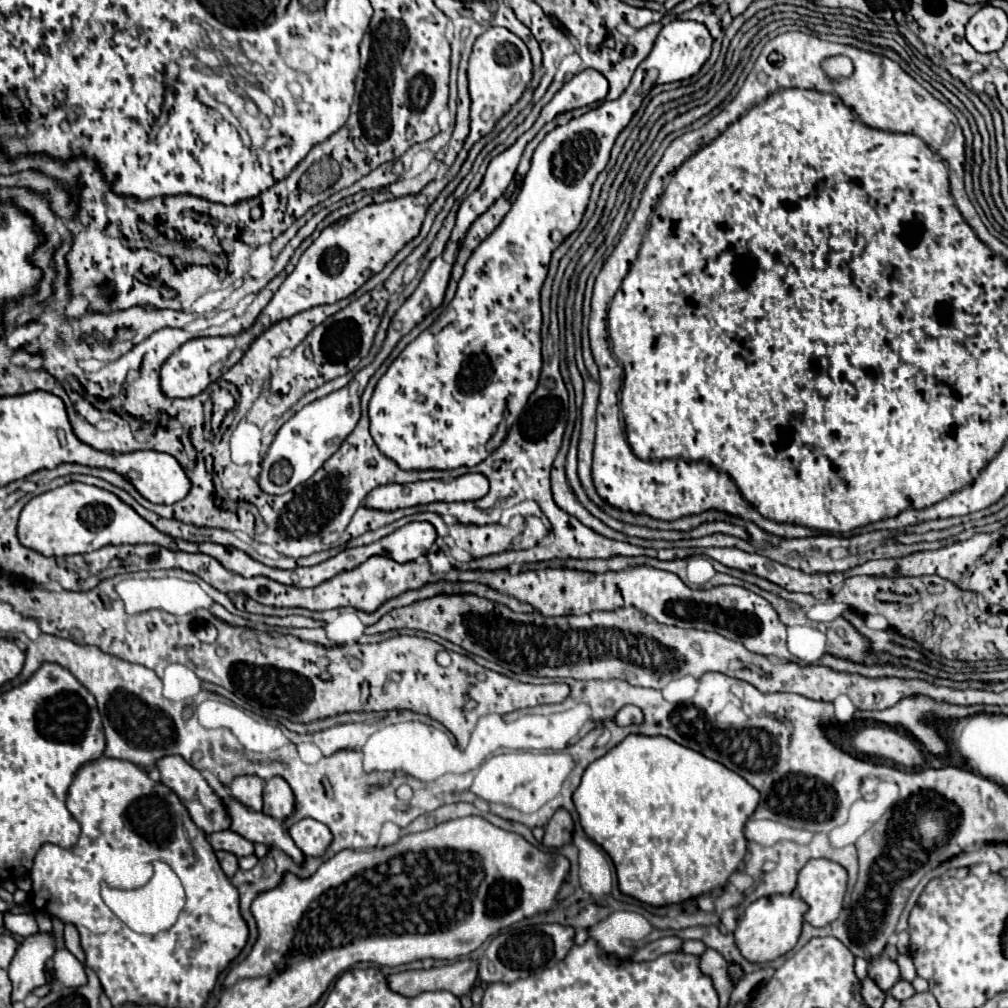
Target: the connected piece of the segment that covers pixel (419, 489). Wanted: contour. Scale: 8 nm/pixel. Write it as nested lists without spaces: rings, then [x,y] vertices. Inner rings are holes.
[[[468,472],[464,476],[452,478],[450,482],[442,480],[418,480],[410,484],[384,484],[374,488],[366,496],[366,506],[376,508],[376,510],[398,510],[398,508],[408,508],[416,504],[430,504],[430,502],[462,502],[462,500],[478,500],[488,494],[488,478],[484,474]]]

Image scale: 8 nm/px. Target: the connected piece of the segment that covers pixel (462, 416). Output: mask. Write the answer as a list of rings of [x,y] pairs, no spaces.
[[[672,20],[664,24],[652,52],[636,68],[630,86],[618,100],[602,102],[598,108],[592,108],[580,118],[574,118],[564,126],[556,126],[538,144],[520,194],[498,228],[472,252],[448,310],[414,342],[410,342],[378,380],[368,406],[370,434],[382,454],[392,458],[398,466],[402,466],[402,470],[448,470],[458,466],[476,466],[488,456],[486,442],[496,432],[498,424],[502,420],[506,420],[508,426],[516,422],[528,402],[528,396],[538,384],[542,368],[540,288],[548,274],[552,252],[578,228],[588,206],[592,184],[604,170],[616,136],[630,122],[642,104],[642,98],[654,84],[694,76],[708,60],[710,50],[712,36],[704,24],[694,20]]]

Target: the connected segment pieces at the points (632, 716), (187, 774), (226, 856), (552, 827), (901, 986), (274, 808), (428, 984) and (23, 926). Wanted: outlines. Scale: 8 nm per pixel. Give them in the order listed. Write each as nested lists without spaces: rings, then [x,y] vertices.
[[[624,706],[616,712],[614,722],[618,726],[628,726],[628,724],[640,724],[642,722],[642,712],[636,706]]]
[[[174,754],[174,756],[160,758],[156,762],[156,770],[160,772],[160,782],[178,794],[178,798],[188,808],[198,828],[202,828],[206,834],[212,834],[214,830],[226,830],[230,826],[230,822],[226,822],[226,810],[222,810],[222,802],[218,802],[218,794],[214,794],[214,790],[202,778],[202,774],[196,768],[192,768],[182,756]]]
[[[218,852],[216,856],[218,856],[218,860],[220,860],[220,866],[222,866],[224,874],[226,874],[228,878],[232,878],[234,872],[238,870],[238,858],[236,858],[234,854],[230,854],[230,852]]]
[[[558,808],[554,812],[554,816],[548,820],[548,824],[544,826],[544,838],[542,844],[546,848],[562,848],[564,844],[572,842],[572,830],[574,830],[574,822],[568,814],[568,810]]]
[[[898,980],[894,986],[892,986],[892,990],[890,990],[890,994],[896,998],[896,1000],[906,1000],[906,998],[910,998],[912,994],[914,994],[916,990],[914,990],[914,986],[910,984],[910,982],[906,982],[906,980]]]
[[[274,776],[274,778],[266,780],[262,796],[264,796],[264,812],[270,814],[272,818],[284,820],[292,814],[294,794],[292,794],[292,790],[284,778]]]
[[[458,960],[454,964],[446,964],[430,970],[406,970],[400,974],[388,976],[390,988],[414,996],[424,990],[452,990],[454,996],[464,996],[472,990],[478,978],[478,962],[476,960]]]
[[[4,912],[4,926],[8,928],[8,932],[18,934],[18,936],[30,936],[38,932],[38,924],[34,920],[32,914],[12,914],[12,912]]]

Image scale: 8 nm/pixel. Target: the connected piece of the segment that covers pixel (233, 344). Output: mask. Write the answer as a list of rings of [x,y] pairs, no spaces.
[[[216,336],[216,338],[194,338],[188,340],[184,346],[180,346],[162,366],[160,384],[164,394],[170,398],[190,398],[206,390],[208,384],[216,382],[228,368],[232,368],[248,350],[238,346],[236,336]]]

